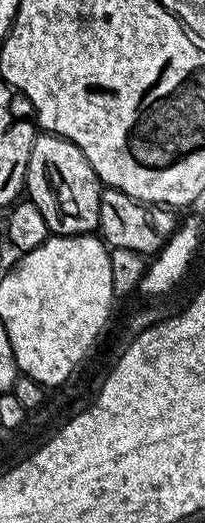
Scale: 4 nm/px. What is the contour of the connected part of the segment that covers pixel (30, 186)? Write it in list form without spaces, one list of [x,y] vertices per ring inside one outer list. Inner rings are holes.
[[[41,133],[34,138],[25,170],[24,190],[28,202],[43,213],[47,229],[55,235],[87,235],[99,228],[99,205],[103,184],[83,157],[79,145],[58,135]]]

